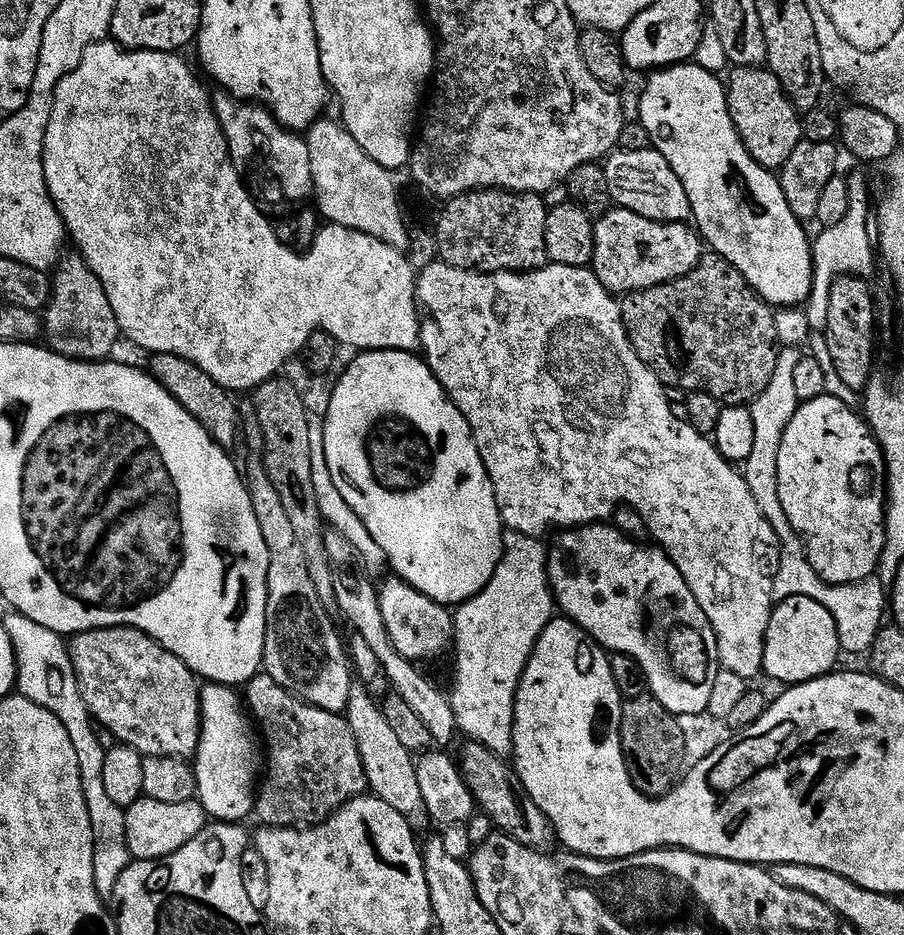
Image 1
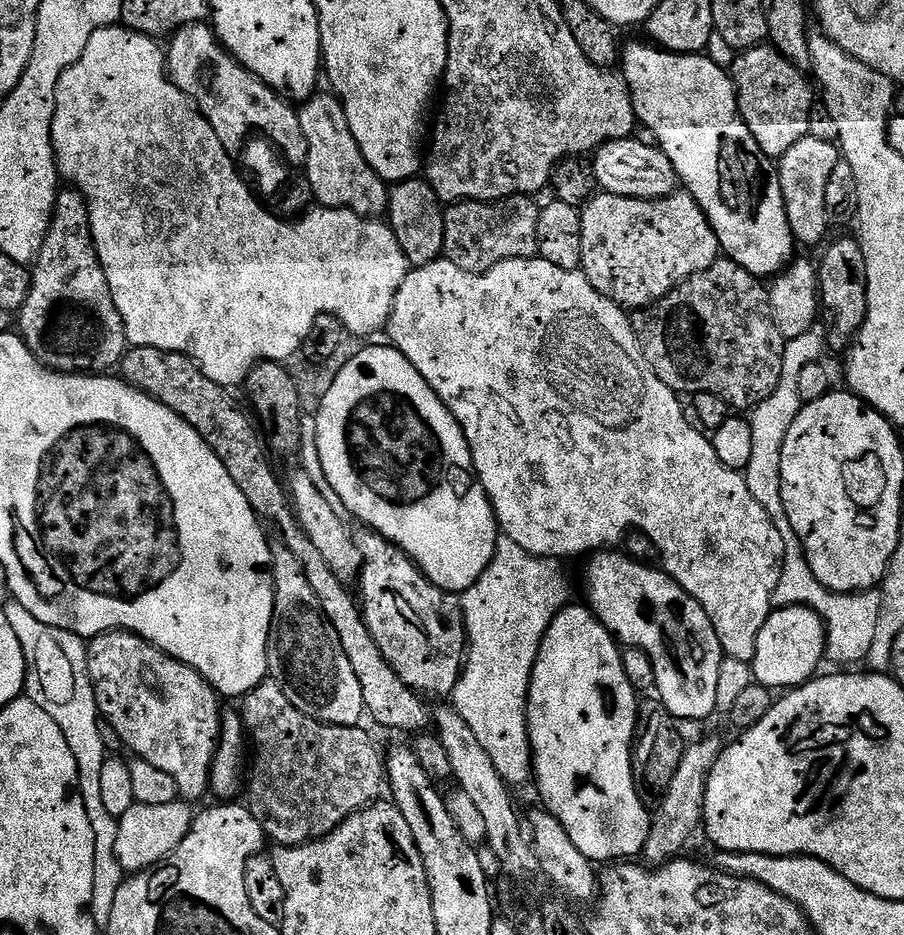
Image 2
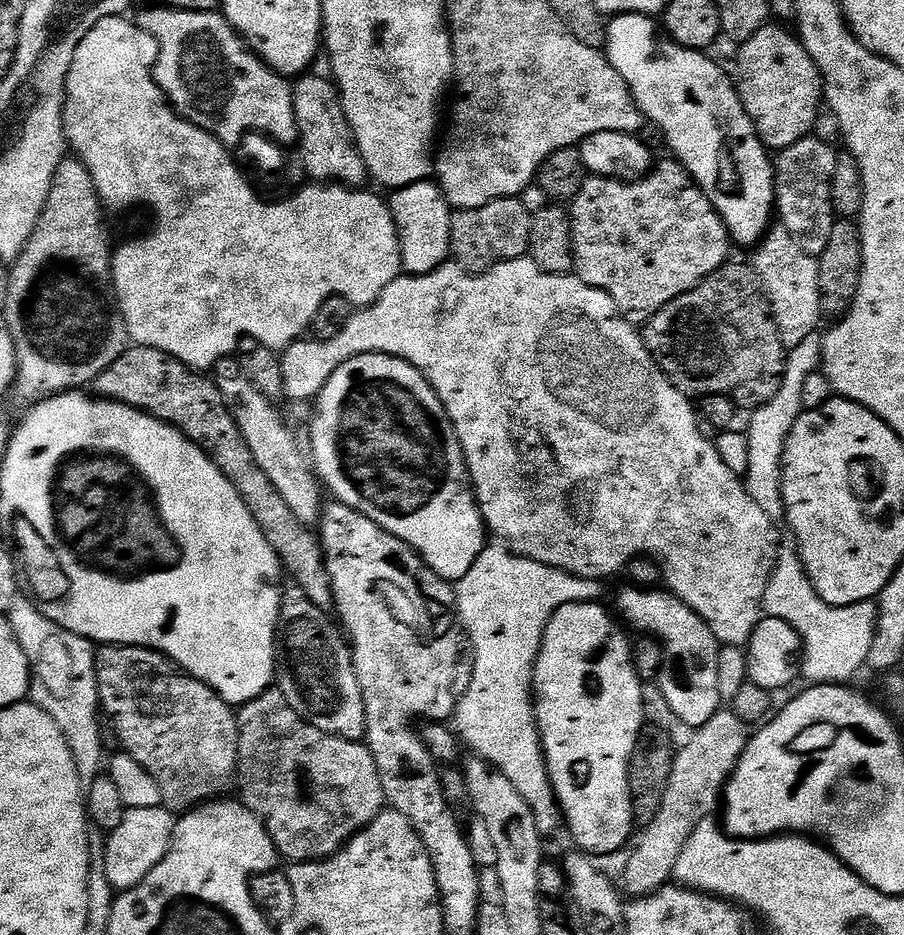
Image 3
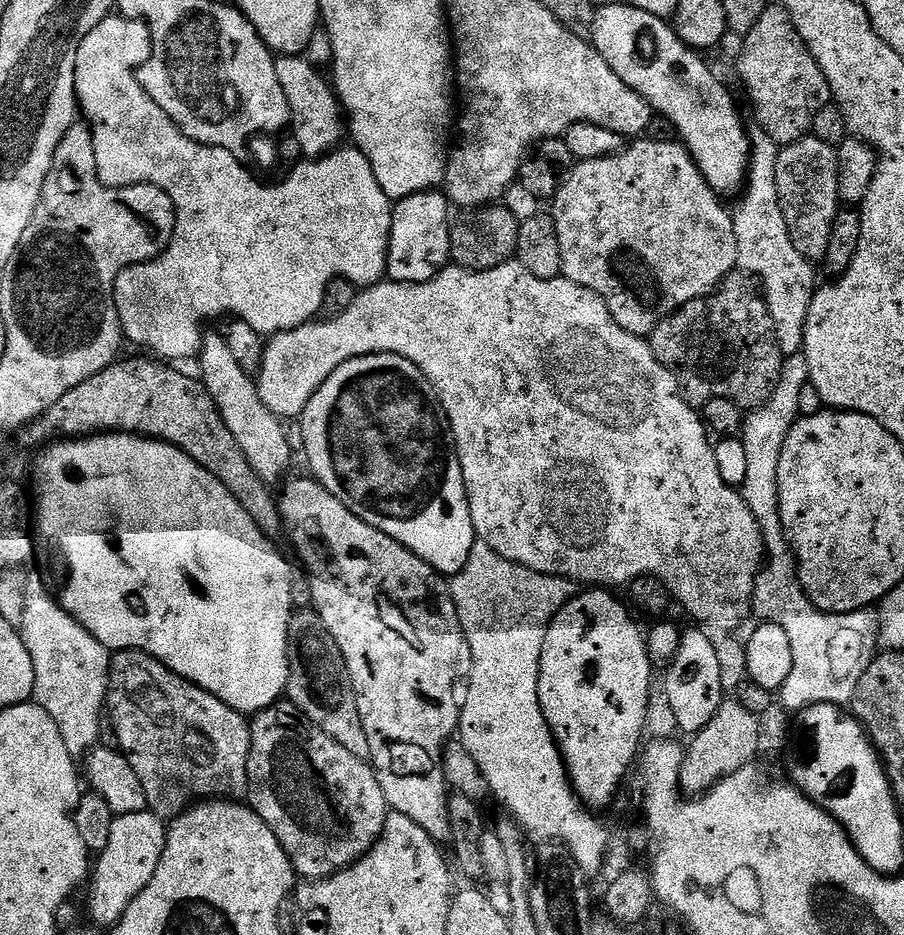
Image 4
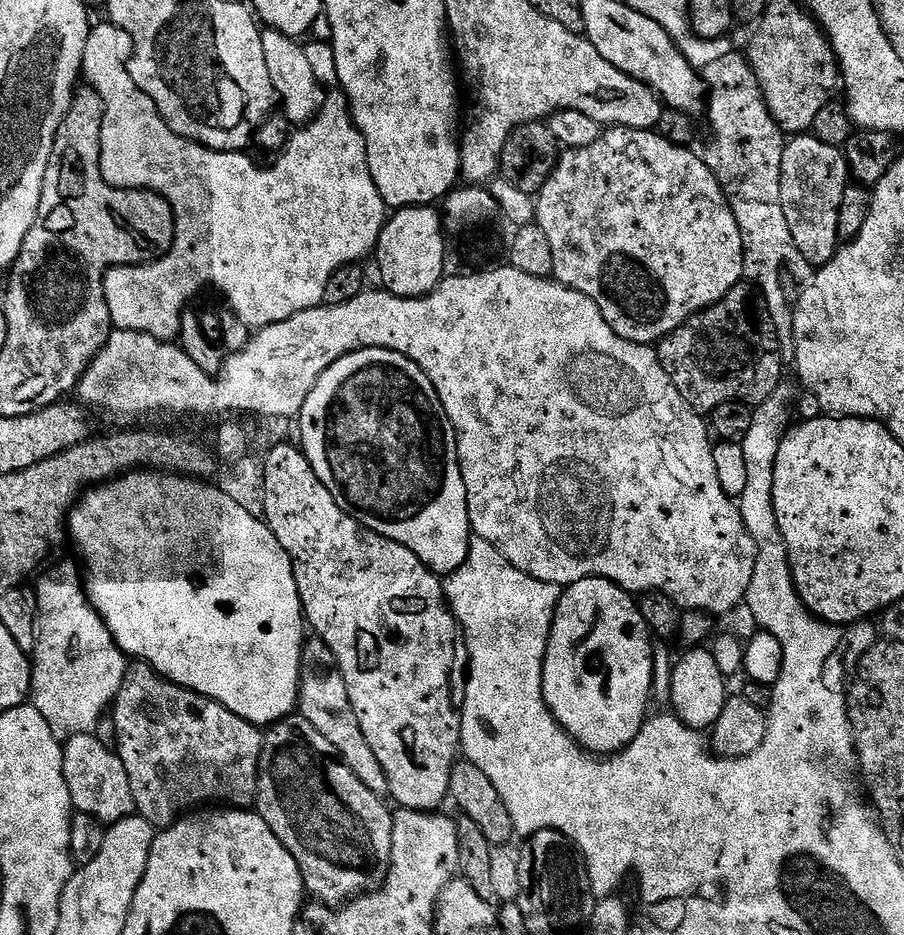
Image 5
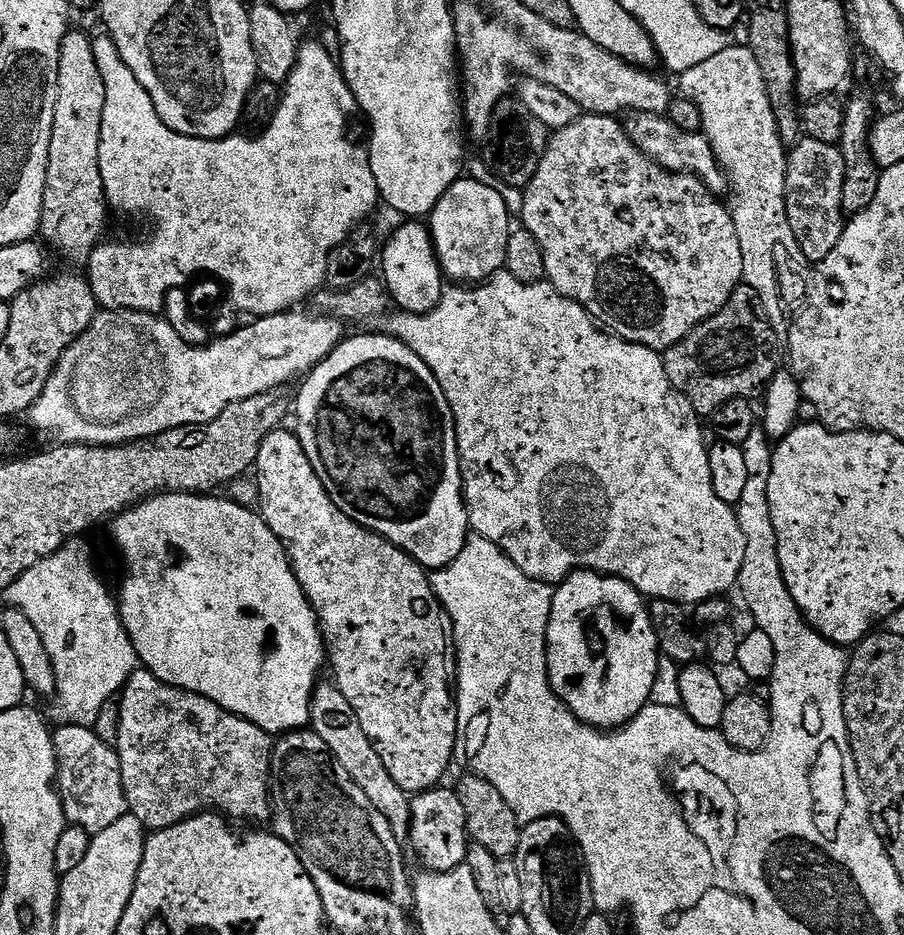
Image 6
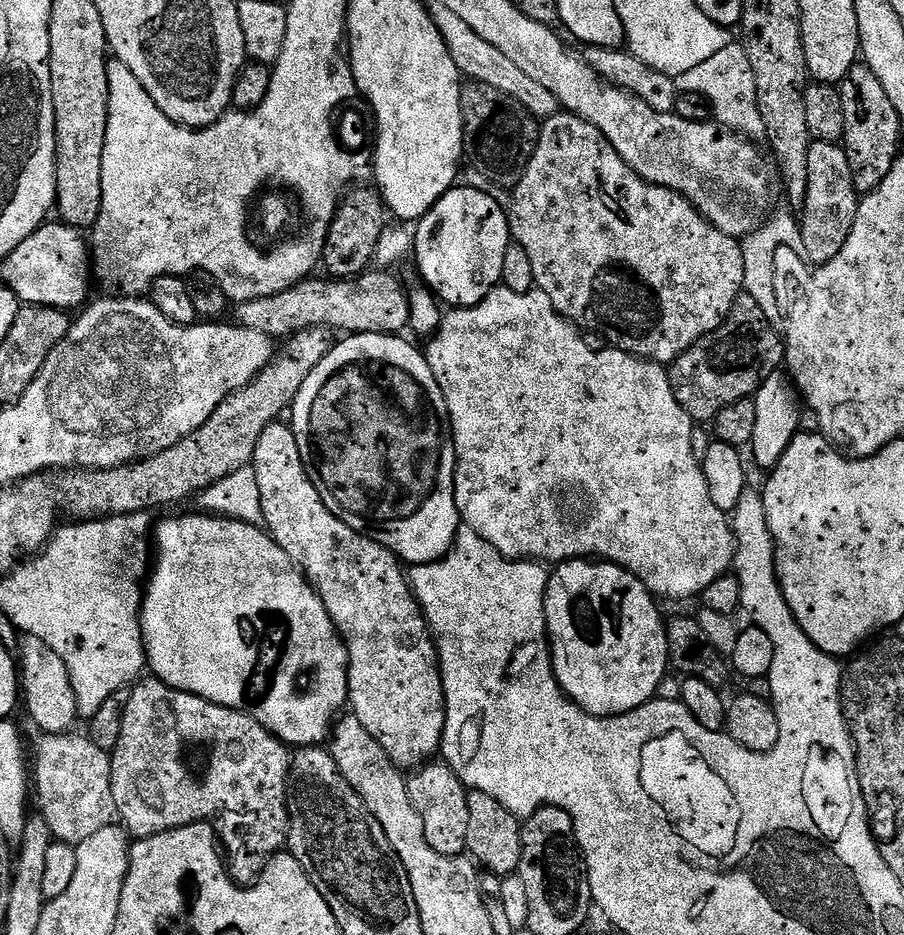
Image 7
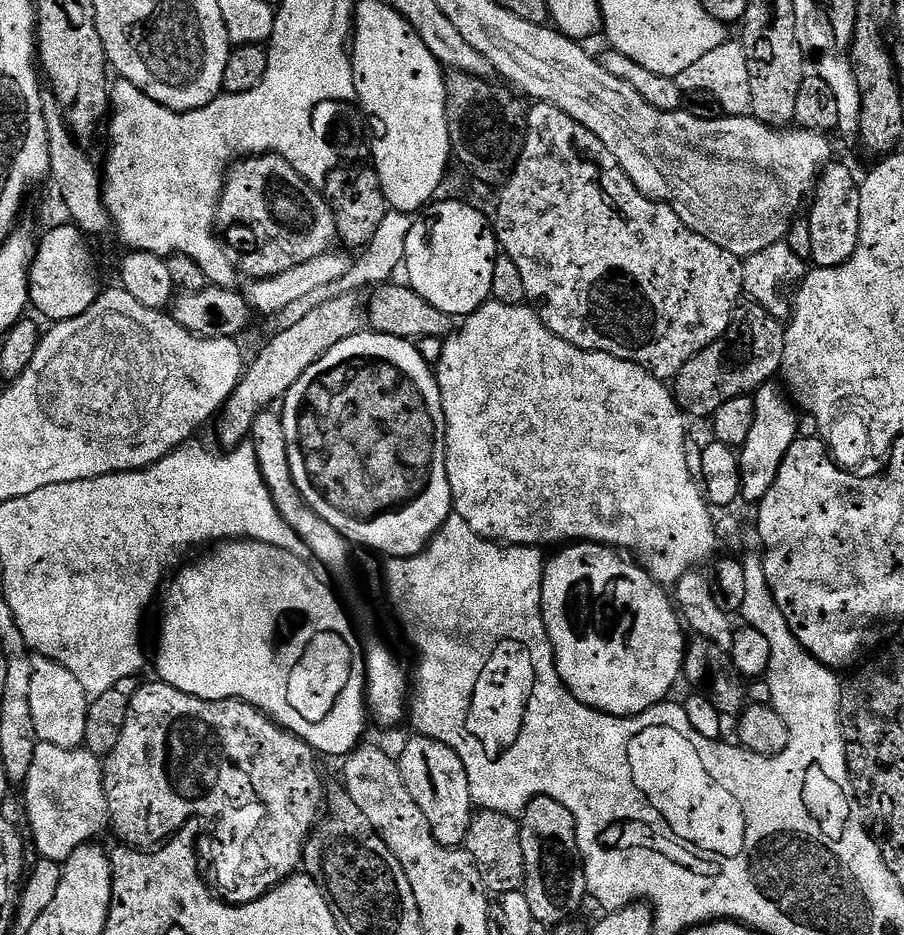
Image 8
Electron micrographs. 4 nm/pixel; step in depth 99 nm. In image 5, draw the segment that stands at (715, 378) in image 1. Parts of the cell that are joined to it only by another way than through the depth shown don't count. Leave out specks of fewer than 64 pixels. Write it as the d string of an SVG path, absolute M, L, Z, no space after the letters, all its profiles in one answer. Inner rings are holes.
M741 282L726 294L714 306L695 312L678 330L664 337L658 344L658 355L662 370L670 374L670 382L686 398L690 407L701 414L711 414L722 402L734 402L755 406L761 404L782 383L780 376L786 367L786 361L780 355L780 343L774 330L774 322L768 313L768 307L759 288L748 282Z

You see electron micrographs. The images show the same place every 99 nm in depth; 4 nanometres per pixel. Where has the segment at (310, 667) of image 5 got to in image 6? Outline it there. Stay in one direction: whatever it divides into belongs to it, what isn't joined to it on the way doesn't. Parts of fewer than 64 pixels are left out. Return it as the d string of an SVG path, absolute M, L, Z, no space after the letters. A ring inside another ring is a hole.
M317 683L316 691L312 693L311 731L316 732L322 742L326 742L338 766L342 766L342 770L354 778L358 790L370 798L374 810L378 810L378 814L390 822L390 830L394 830L396 837L402 842L407 841L408 829L412 827L412 801L409 793L404 792L402 786L394 782L394 778L390 778L382 758L378 758L378 750L374 750L370 738L366 738L366 730L362 730L362 722L358 722L358 714L354 714L350 702L346 702L342 690L338 690L335 683L324 683Z

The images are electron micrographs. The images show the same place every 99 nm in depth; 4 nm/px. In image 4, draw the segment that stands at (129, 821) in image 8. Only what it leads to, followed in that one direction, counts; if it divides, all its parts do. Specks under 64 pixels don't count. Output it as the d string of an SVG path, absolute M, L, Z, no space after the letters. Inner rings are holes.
M120 650L112 656L106 708L112 711L120 751L146 790L147 811L161 820L175 820L199 800L247 797L252 729L245 713L235 712L139 650Z

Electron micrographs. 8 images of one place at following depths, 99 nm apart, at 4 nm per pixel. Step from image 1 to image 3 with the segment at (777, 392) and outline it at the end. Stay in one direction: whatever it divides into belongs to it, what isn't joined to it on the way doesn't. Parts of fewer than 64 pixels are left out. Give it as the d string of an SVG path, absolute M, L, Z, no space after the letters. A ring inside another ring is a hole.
M819 335L807 336L798 346L790 349L786 356L782 386L770 402L755 409L751 413L752 421L746 427L746 435L750 442L750 470L742 478L744 487L748 489L750 498L766 510L770 519L780 522L785 519L784 506L784 447L790 430L794 430L794 422L798 422L802 406L801 391L805 379L814 374L821 367L820 346L822 340ZM799 555L776 561L770 582L766 586L763 611L782 622L790 622L800 636L802 645L802 676L813 685L844 684L856 671L868 663L870 646L876 637L876 600L850 606L830 606L818 598Z

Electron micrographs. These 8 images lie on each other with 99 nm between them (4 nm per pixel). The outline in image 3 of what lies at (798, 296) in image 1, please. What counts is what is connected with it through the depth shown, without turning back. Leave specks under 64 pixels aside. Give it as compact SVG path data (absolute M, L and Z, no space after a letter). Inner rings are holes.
M626 12L613 15L607 25L608 37L604 48L608 61L610 66L614 66L614 70L618 70L618 74L622 74L634 102L640 107L641 117L660 128L667 151L672 151L669 153L679 160L695 184L706 194L706 198L722 218L733 245L740 247L741 244L742 247L751 249L759 244L774 220L774 160L769 149L758 138L742 106L733 77L729 73L727 76L708 54L695 48L684 48L665 35L661 25L653 17Z

